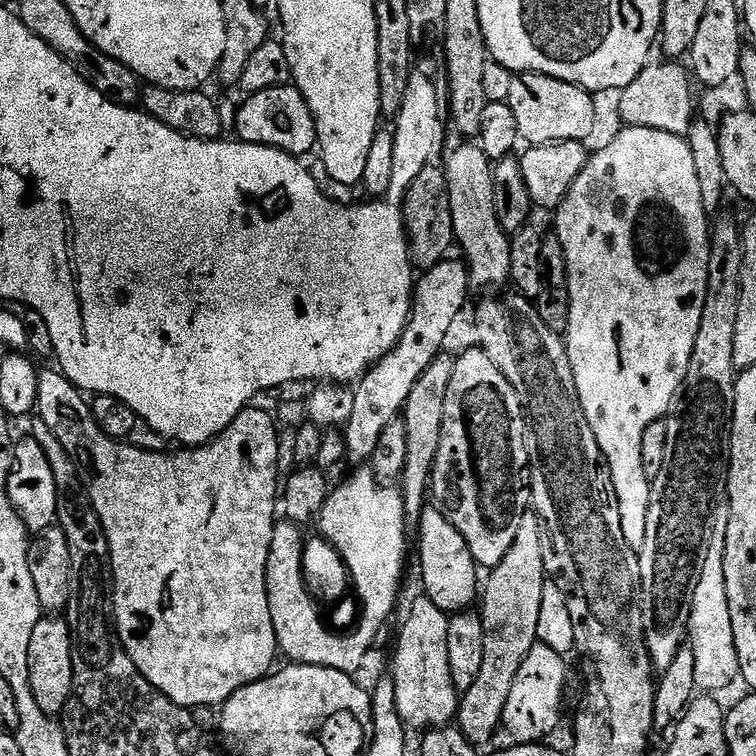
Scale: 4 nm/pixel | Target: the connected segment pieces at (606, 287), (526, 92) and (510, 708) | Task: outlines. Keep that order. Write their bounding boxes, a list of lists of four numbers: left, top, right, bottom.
[[554,126,710,550],[507,72,596,145],[503,643,568,744]]

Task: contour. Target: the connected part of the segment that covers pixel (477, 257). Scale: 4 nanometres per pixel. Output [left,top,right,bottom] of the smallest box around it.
[442,142,512,290]

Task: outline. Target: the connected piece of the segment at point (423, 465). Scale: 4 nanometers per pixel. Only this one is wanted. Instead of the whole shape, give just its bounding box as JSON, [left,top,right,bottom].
[402,358,453,521]

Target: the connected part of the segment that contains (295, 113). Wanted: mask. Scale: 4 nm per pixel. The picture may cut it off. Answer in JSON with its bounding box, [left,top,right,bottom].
[235,86,316,158]

